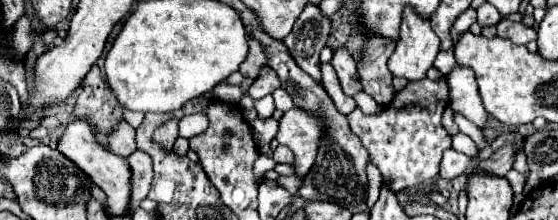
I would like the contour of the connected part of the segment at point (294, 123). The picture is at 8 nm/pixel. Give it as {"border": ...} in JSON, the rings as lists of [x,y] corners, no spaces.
{"border":[[[291,108],[279,120],[277,142],[285,144],[295,154],[291,166],[297,178],[303,178],[313,166],[321,132],[323,122],[319,122],[319,118],[315,118],[313,114],[303,114],[303,110],[299,108]]]}

